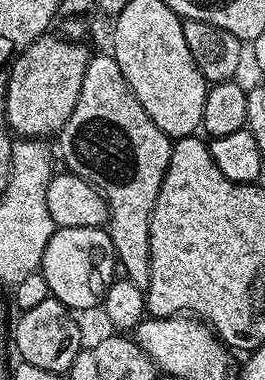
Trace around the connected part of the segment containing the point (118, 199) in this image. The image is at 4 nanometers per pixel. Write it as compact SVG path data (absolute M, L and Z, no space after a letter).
M89 56L86 75L82 79L82 91L78 95L78 103L74 103L74 111L64 128L58 134L60 148L58 153L64 157L67 172L77 173L91 185L103 193L108 204L107 230L114 243L116 260L123 276L140 289L147 290L150 283L150 219L154 211L154 203L158 199L158 191L162 187L162 179L166 175L166 167L170 163L173 138L166 136L161 129L146 115L142 103L130 91L116 58Z

